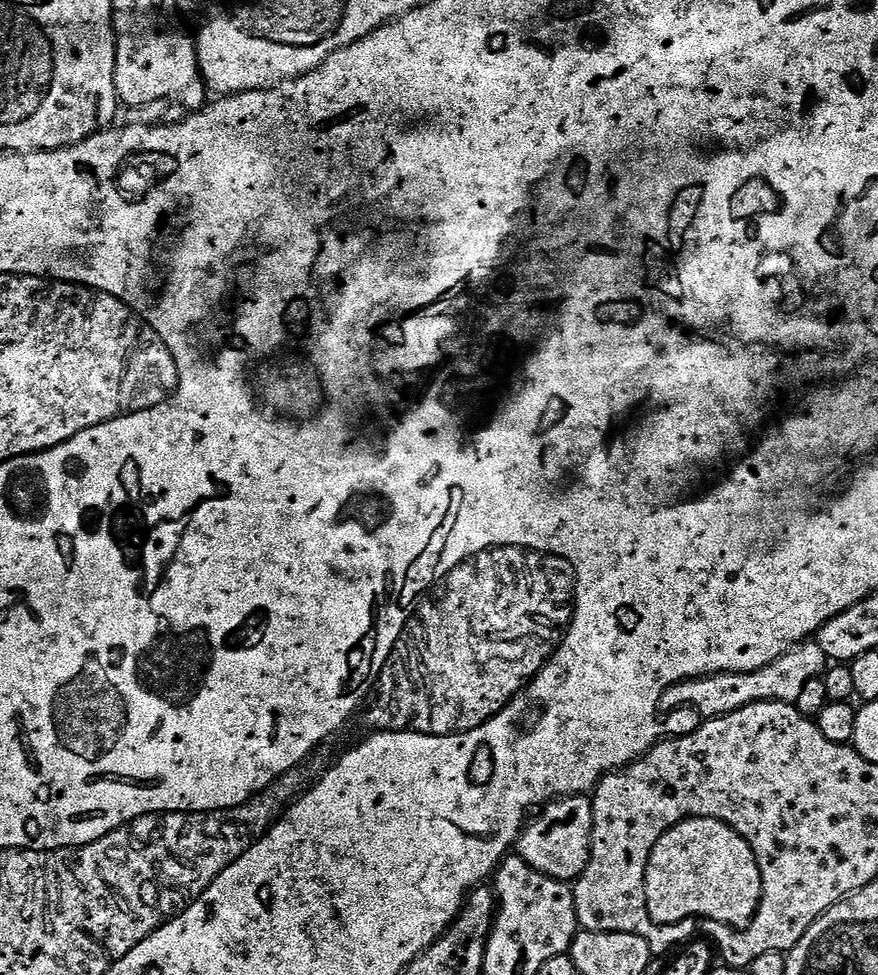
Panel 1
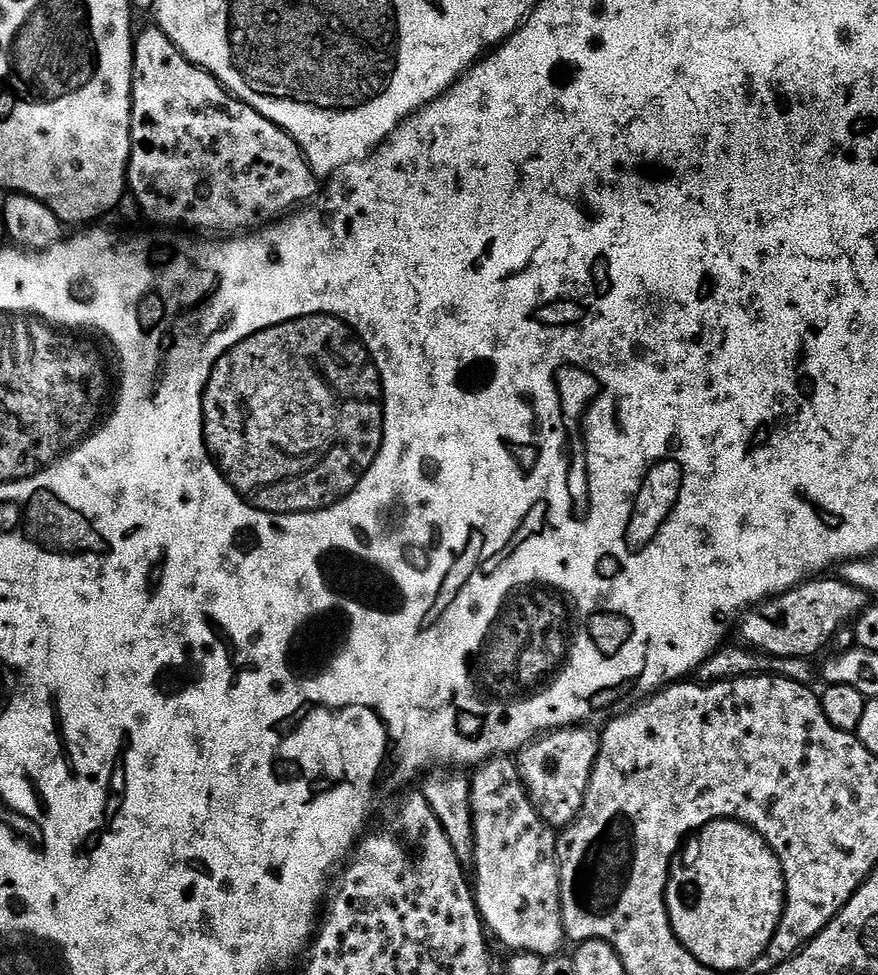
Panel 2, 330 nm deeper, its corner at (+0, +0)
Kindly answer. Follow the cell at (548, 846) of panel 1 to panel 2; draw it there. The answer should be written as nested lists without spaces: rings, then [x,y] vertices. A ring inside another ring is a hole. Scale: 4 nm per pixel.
[[[573,726],[547,733],[520,749],[515,757],[518,779],[531,805],[549,829],[567,828],[580,812],[598,747],[597,737],[591,736],[586,729],[584,726]]]

